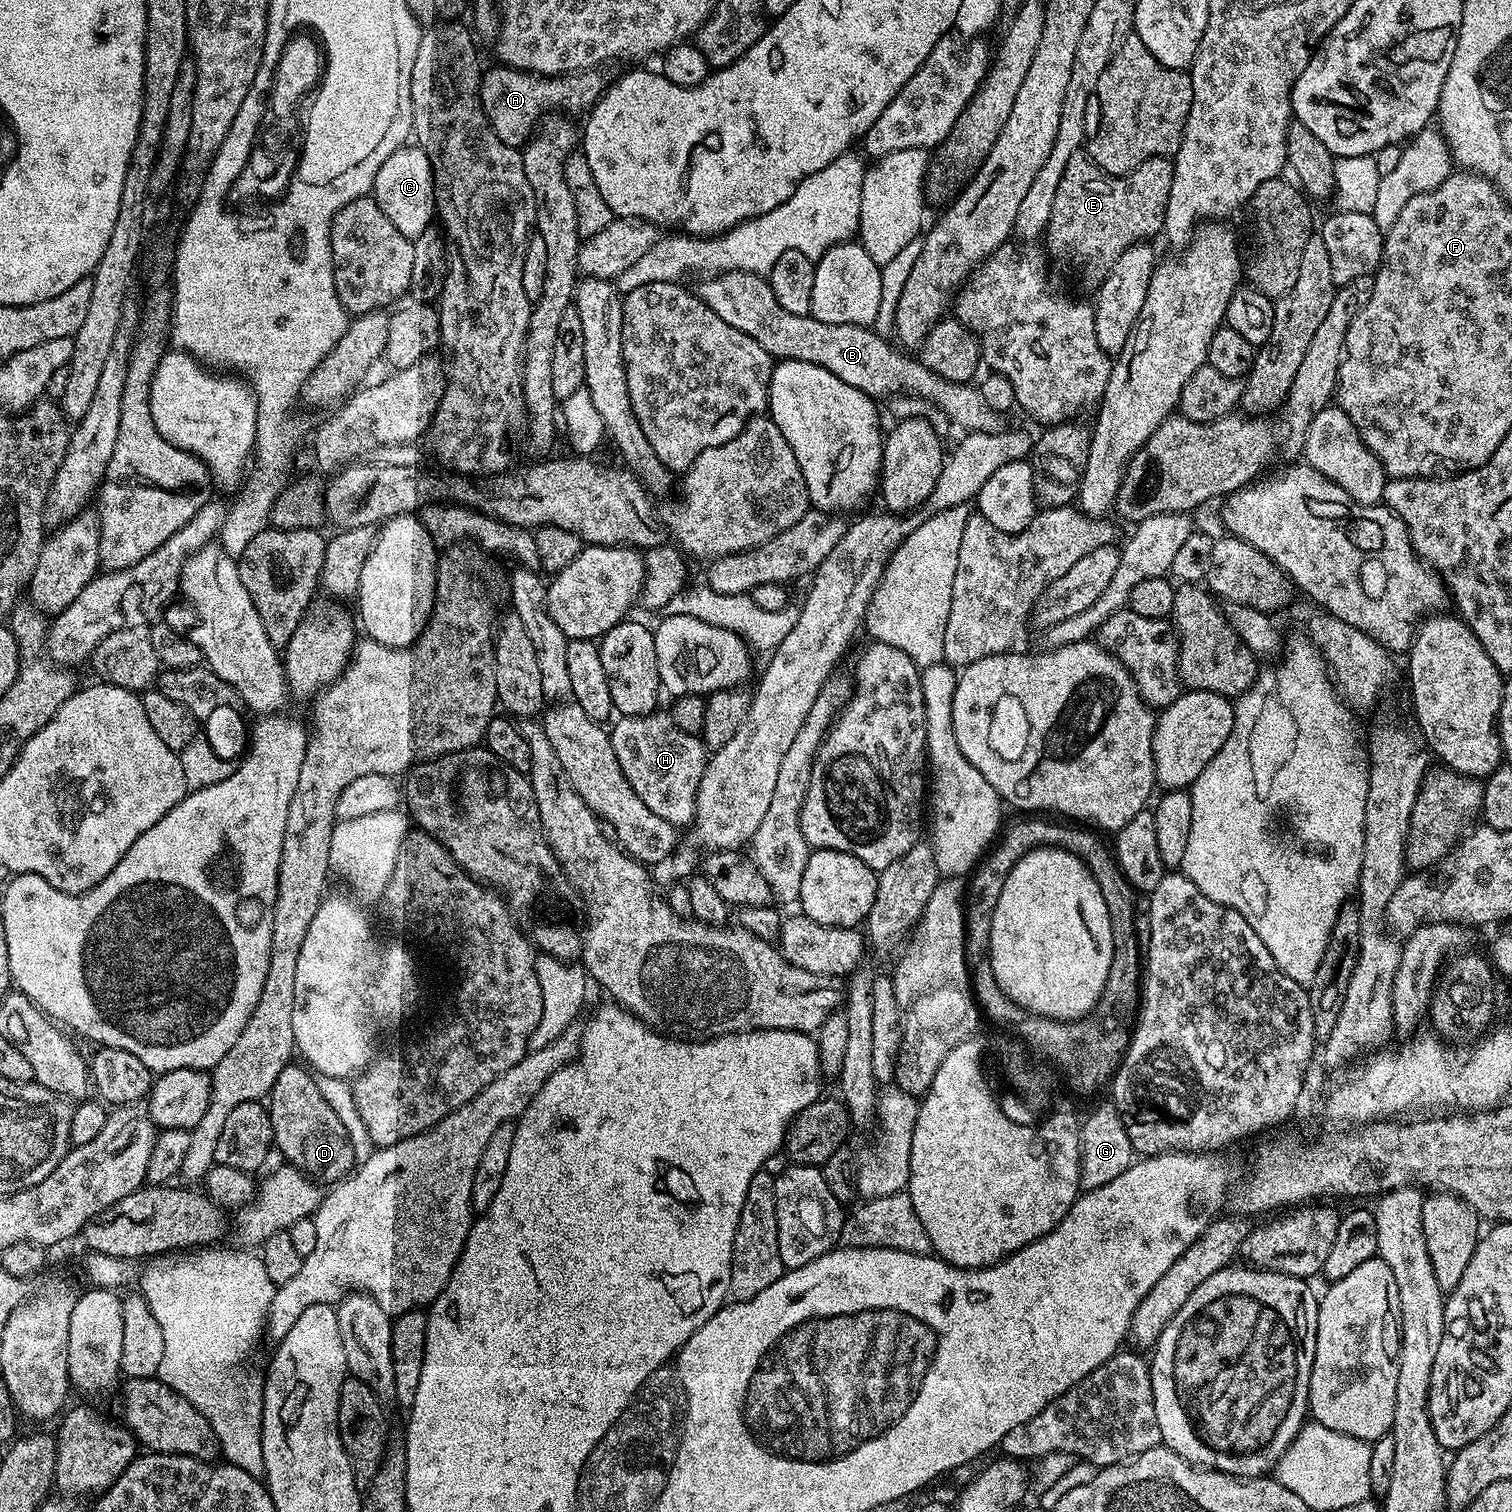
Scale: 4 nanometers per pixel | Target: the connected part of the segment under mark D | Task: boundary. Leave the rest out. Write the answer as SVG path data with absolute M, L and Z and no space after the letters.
M289 1062L268 1093L266 1107L272 1123L275 1151L281 1152L288 1159L285 1161L308 1179L331 1186L356 1168L349 1132L324 1099L317 1077L307 1067Z

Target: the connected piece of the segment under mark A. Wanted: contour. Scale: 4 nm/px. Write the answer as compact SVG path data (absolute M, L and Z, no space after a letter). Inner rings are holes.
M507 66L485 67L480 77L480 105L488 119L488 125L498 134L502 142L511 148L523 149L532 139L541 120L549 114L573 114L572 112L587 113L599 102L606 87L603 71L589 70L587 72L566 72L563 76L537 76L535 72L524 72L521 68Z

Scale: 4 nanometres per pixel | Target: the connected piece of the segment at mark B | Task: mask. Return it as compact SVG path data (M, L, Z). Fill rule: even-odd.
M721 272L707 277L705 284L695 285L694 291L722 322L730 322L734 330L750 334L762 350L766 350L777 361L797 360L814 362L822 370L830 370L834 378L842 378L850 386L862 390L868 396L895 397L897 394L915 396L929 405L941 408L958 427L968 432L1001 431L1001 413L990 410L982 402L979 387L971 383L950 382L934 370L920 363L915 355L891 348L889 341L880 336L871 327L863 324L827 324L815 316L790 314L774 298L767 279L753 272ZM900 351L900 352L899 352ZM908 355L908 356L907 356ZM932 403L932 404L931 404Z

